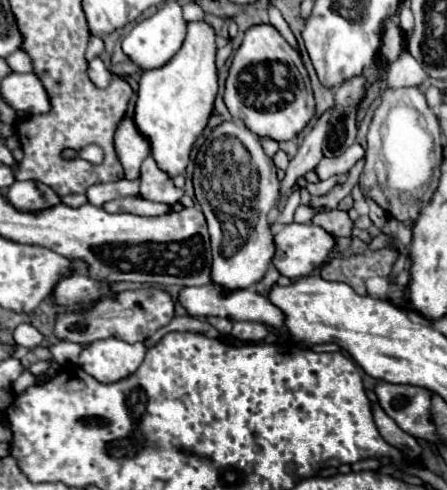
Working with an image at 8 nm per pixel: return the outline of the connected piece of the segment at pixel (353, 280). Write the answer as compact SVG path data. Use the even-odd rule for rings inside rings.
M385 247L373 251L371 255L351 255L347 259L329 259L323 269L321 277L329 281L343 281L355 289L355 293L365 295L367 287L365 281L371 277L389 277L399 251L393 247Z

